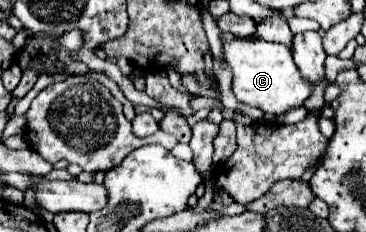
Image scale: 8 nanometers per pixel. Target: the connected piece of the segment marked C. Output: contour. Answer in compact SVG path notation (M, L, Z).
M256 35L238 37L222 47L222 61L232 71L232 93L240 103L262 109L264 113L282 115L292 107L300 107L312 93L312 85L300 77L292 53L286 45L268 43Z

